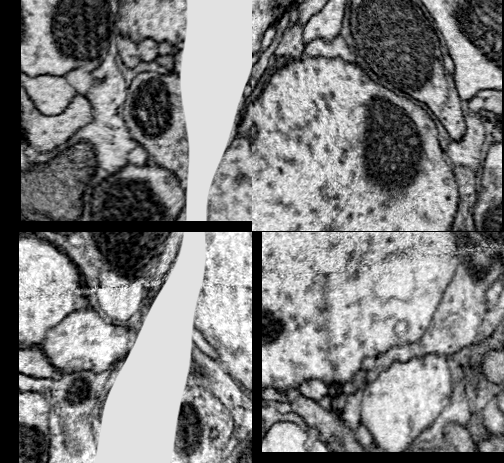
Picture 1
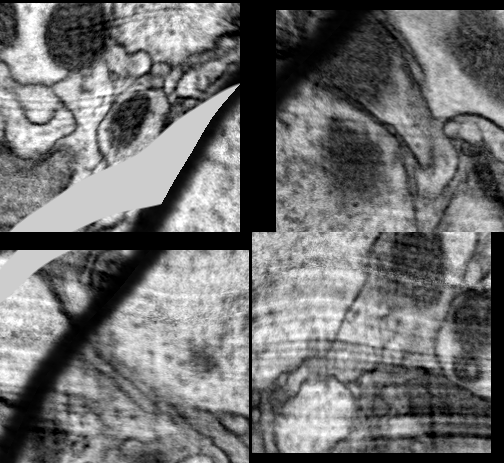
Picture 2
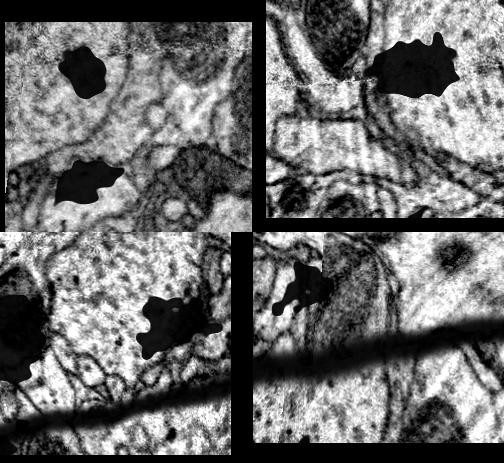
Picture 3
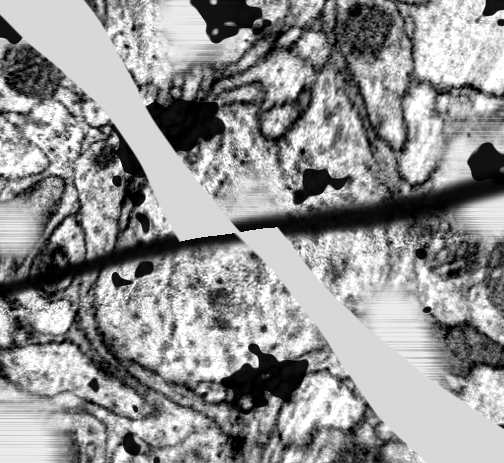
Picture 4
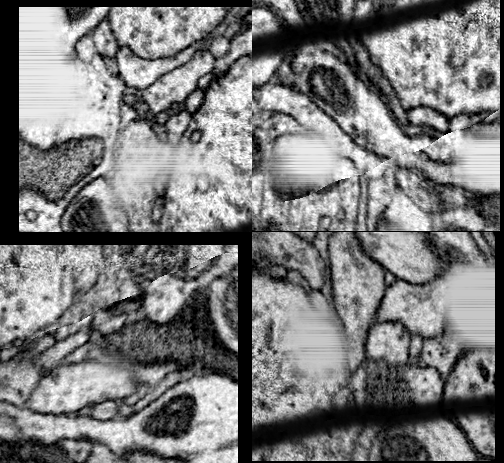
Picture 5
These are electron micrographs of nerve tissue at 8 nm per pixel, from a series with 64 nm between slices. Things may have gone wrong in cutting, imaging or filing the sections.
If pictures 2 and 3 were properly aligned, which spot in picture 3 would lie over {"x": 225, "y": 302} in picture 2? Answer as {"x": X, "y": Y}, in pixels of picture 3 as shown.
{"x": 480, "y": 50}

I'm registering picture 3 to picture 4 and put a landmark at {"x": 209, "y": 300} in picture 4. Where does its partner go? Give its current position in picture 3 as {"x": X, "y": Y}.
{"x": 498, "y": 76}

